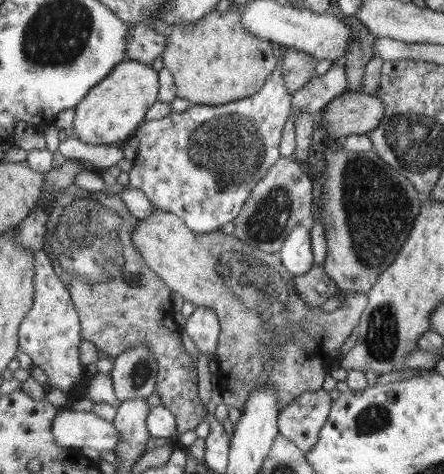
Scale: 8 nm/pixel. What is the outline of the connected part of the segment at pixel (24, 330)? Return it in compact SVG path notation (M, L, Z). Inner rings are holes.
M42 249L35 250L33 257L35 259L33 305L21 321L18 330L19 350L33 360L33 365L39 367L49 378L48 383L51 387L63 390L69 399L84 398L82 387L91 377L86 376L79 360L82 338L78 313L73 306L69 290L59 276L55 275L47 253Z

